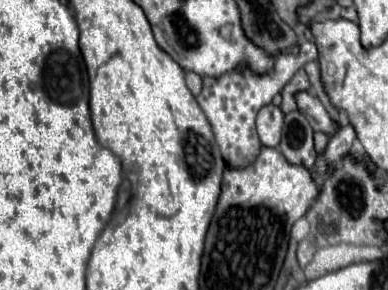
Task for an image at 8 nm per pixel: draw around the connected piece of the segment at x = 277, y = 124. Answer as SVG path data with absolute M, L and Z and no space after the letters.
M267 104L257 112L257 134L261 138L263 146L277 146L281 140L281 128L283 128L283 112L279 106Z

